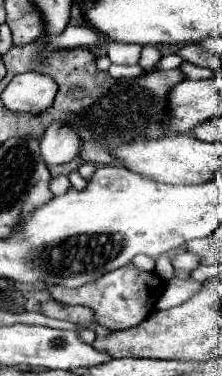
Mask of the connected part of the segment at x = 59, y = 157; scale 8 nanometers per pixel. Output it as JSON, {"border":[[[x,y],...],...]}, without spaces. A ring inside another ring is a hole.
{"border":[[[53,123],[39,141],[43,161],[51,165],[63,165],[79,157],[79,137],[71,127]]]}

